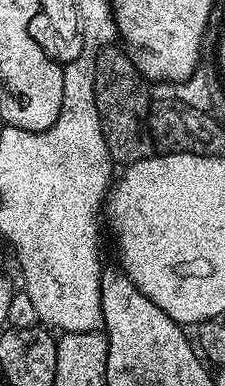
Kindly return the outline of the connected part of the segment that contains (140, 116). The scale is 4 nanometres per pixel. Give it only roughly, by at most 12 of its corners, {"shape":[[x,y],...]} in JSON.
{"shape":[[117,46],[97,53],[95,106],[114,165],[154,155],[151,95]]}

